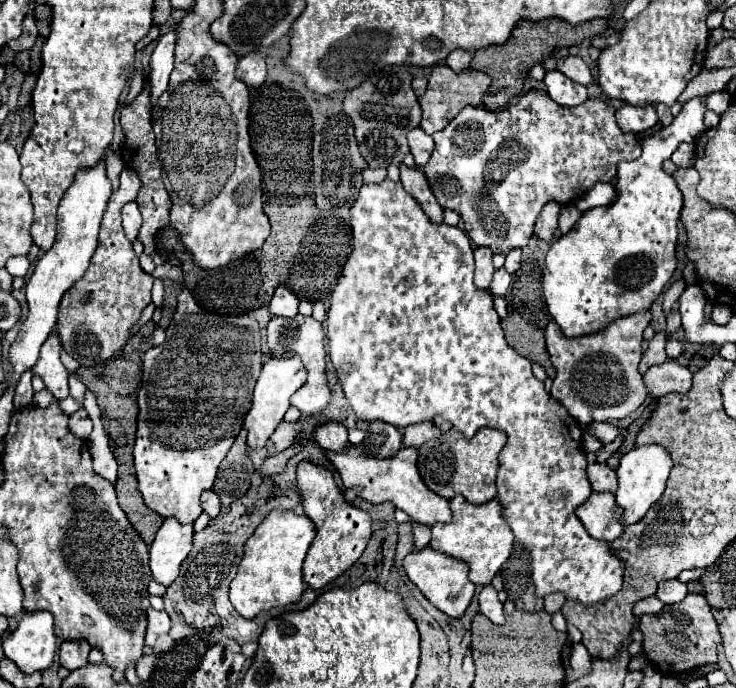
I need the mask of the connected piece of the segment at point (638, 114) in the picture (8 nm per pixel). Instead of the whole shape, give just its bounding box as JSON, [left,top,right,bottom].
[615,105,657,133]

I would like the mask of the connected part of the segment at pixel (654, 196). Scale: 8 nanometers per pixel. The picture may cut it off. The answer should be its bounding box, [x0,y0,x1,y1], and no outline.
[543,95,709,337]

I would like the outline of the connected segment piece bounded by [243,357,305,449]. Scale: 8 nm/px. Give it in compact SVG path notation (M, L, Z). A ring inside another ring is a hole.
M297 357L269 359L263 365L263 371L261 371L257 383L255 383L251 409L249 409L245 423L243 423L243 427L247 429L247 447L251 447L251 449L263 449L265 447L265 443L269 441L269 437L273 435L273 431L281 423L285 411L289 409L291 393L295 393L303 385L303 381L305 381L305 369L303 369L303 363Z

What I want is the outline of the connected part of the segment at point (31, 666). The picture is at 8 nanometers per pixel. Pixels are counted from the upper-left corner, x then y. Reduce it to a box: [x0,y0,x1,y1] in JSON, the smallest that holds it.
[3,611,57,671]

